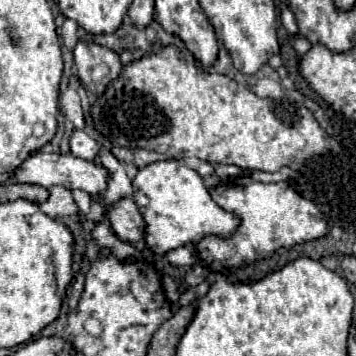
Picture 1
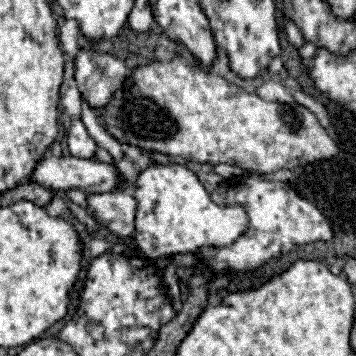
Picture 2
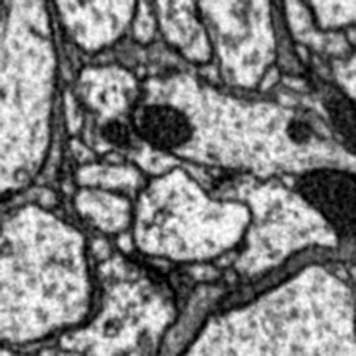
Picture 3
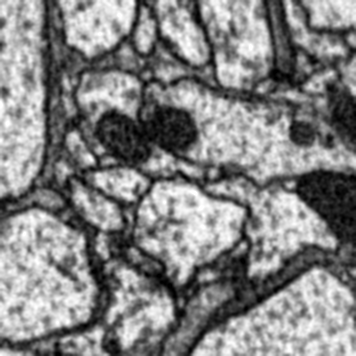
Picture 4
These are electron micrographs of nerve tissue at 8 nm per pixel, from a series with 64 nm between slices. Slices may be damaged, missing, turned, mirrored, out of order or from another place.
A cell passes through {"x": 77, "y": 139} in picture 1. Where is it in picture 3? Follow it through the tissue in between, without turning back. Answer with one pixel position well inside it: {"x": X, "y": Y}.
{"x": 74, "y": 114}

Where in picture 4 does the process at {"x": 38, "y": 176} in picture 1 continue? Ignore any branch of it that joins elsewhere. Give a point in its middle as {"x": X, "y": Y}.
{"x": 125, "y": 183}

